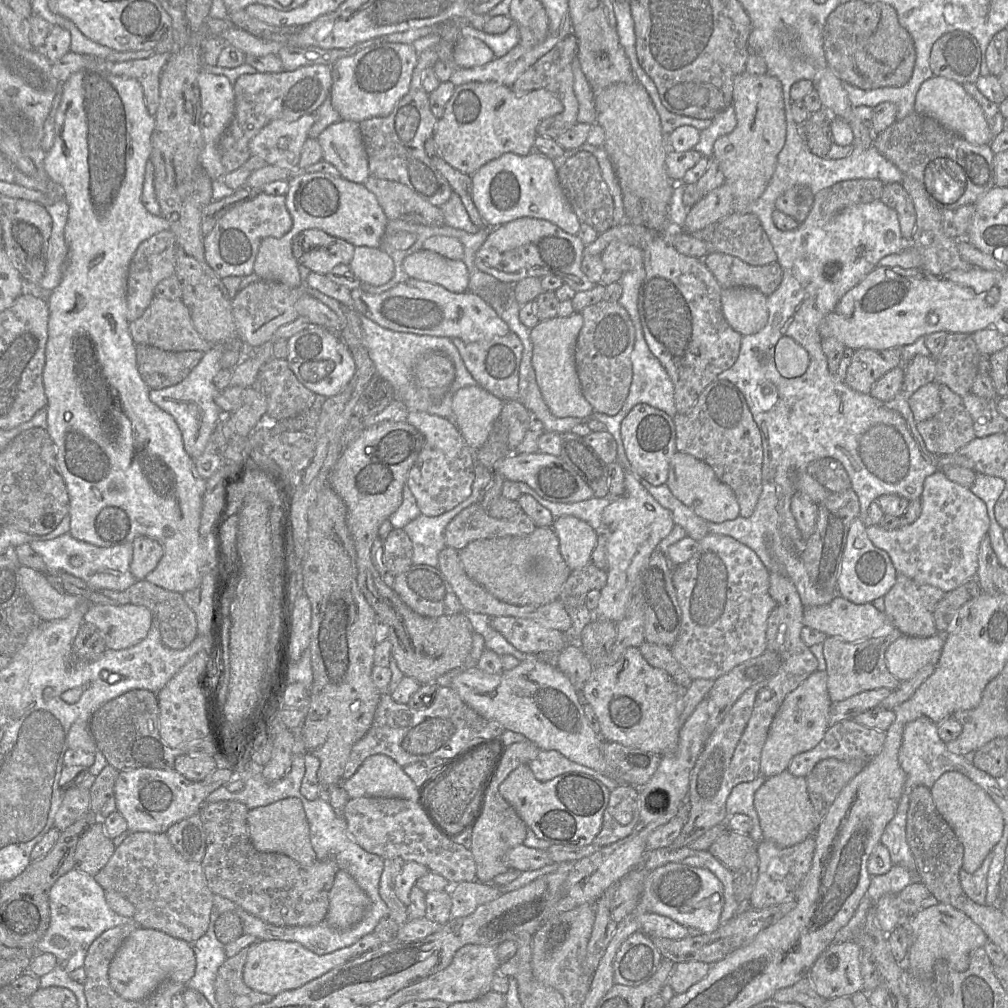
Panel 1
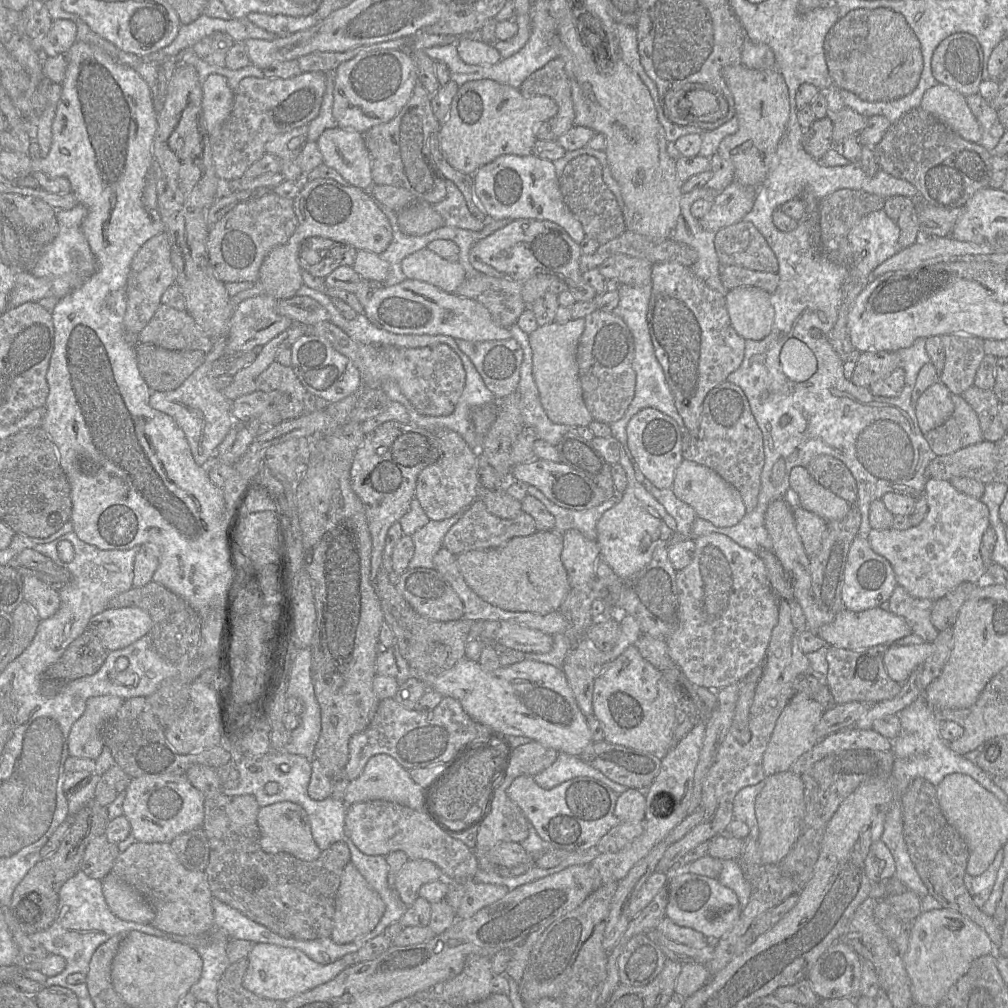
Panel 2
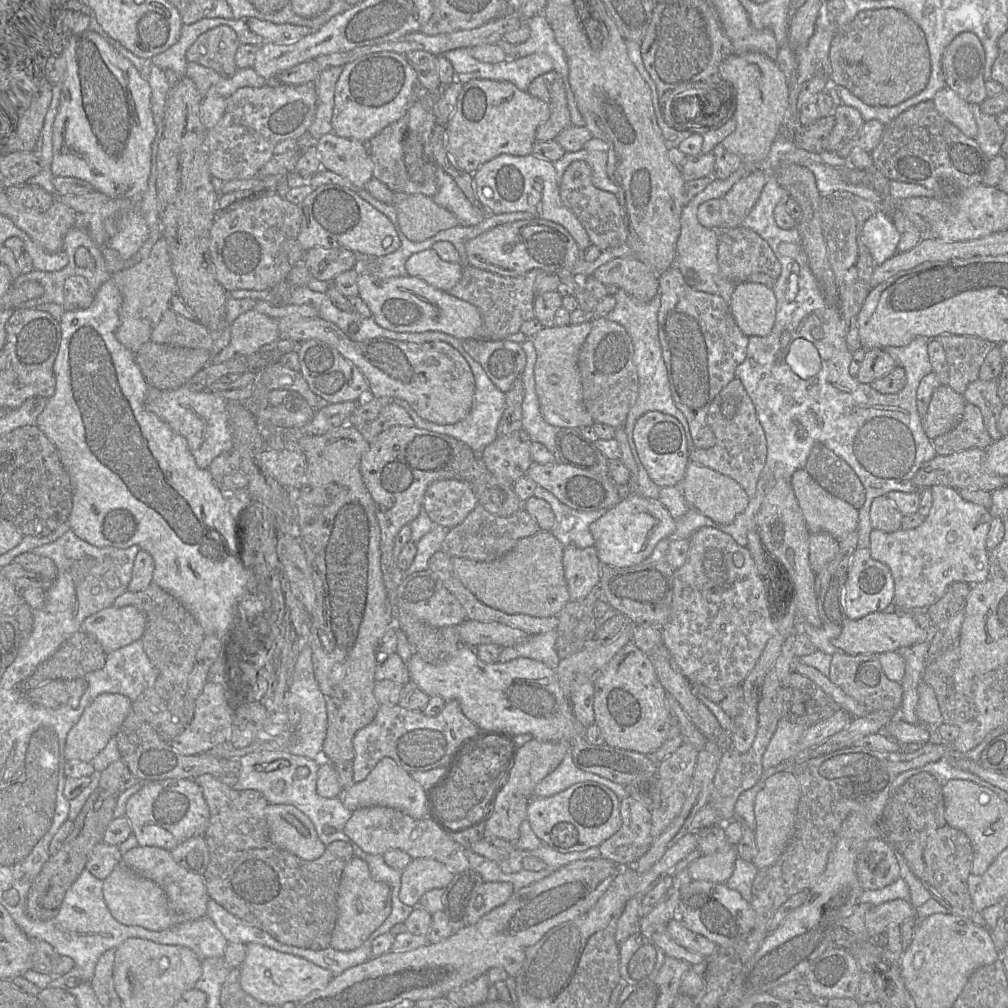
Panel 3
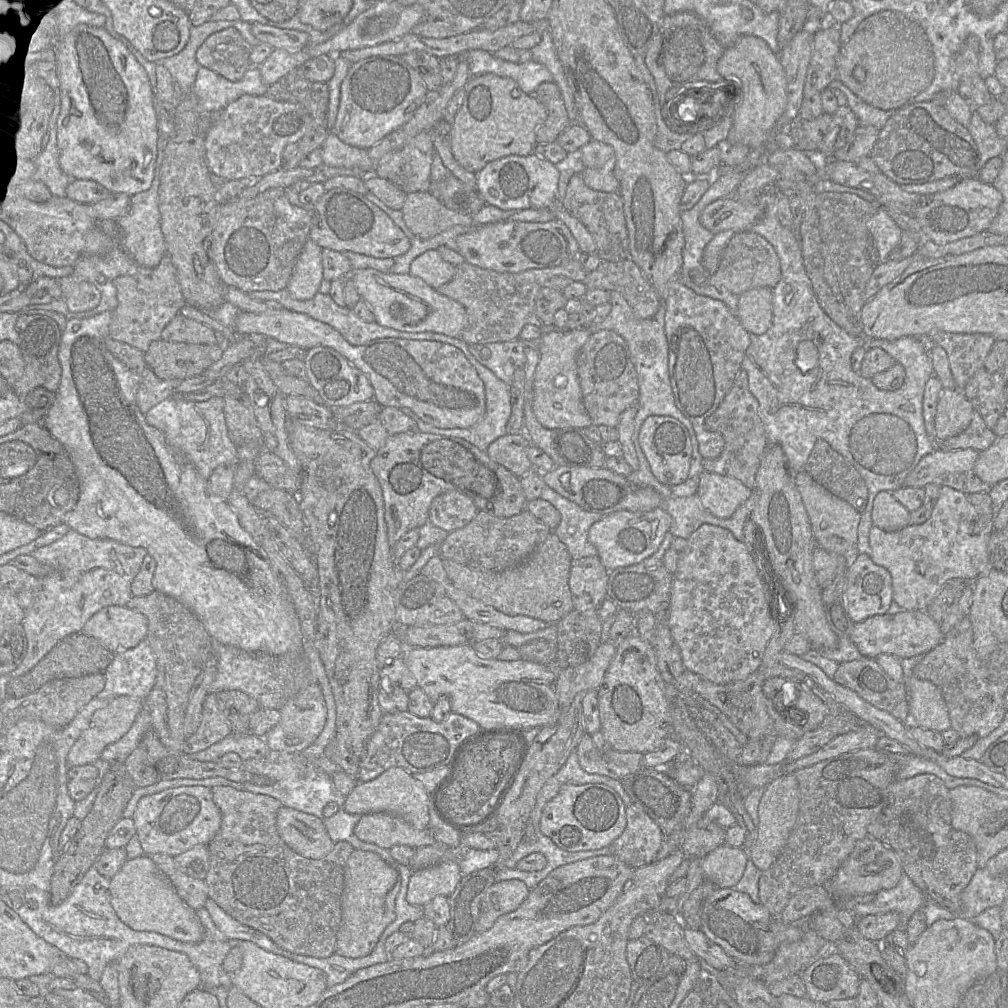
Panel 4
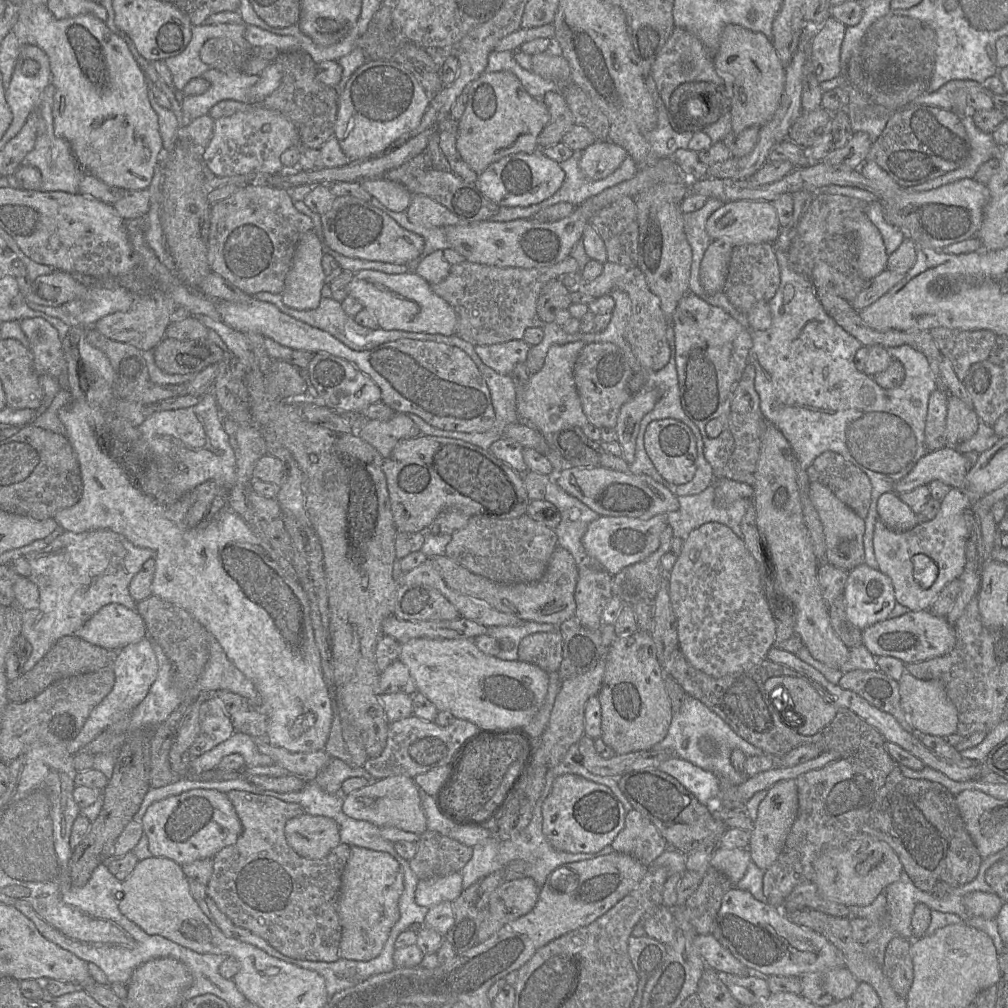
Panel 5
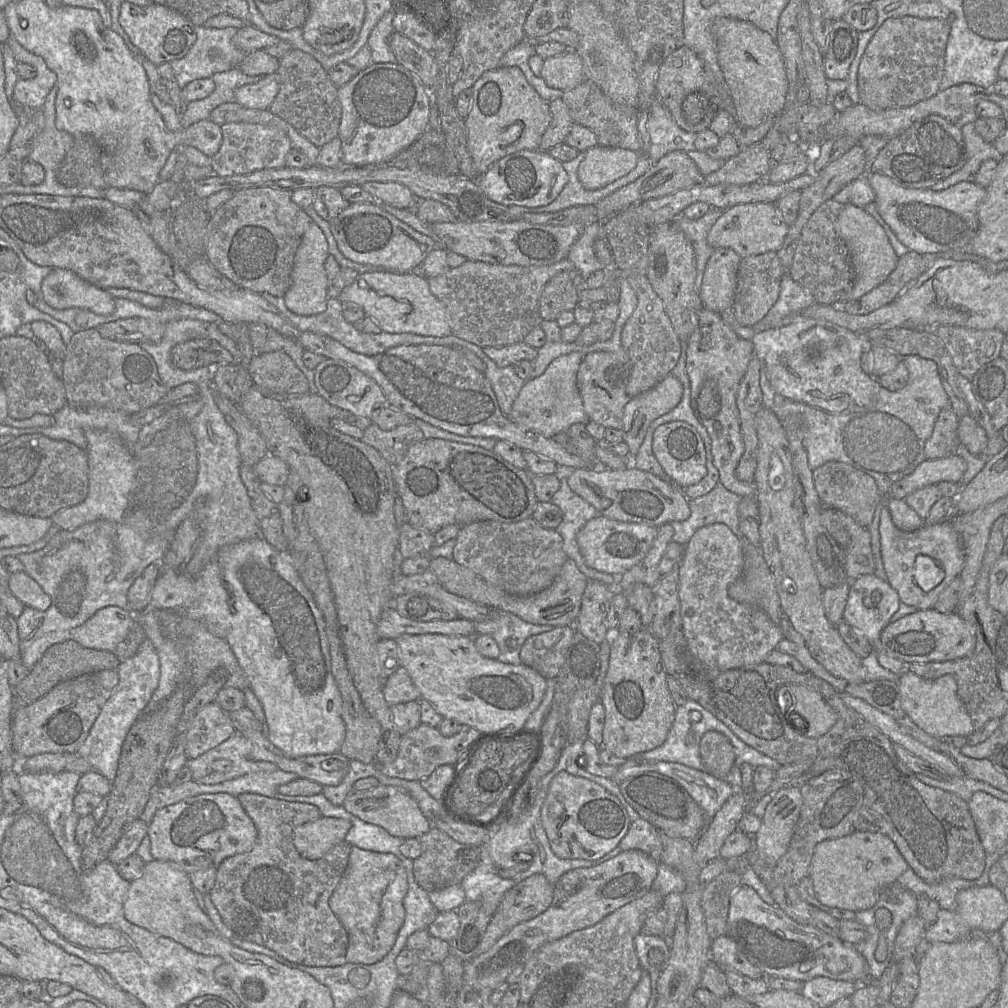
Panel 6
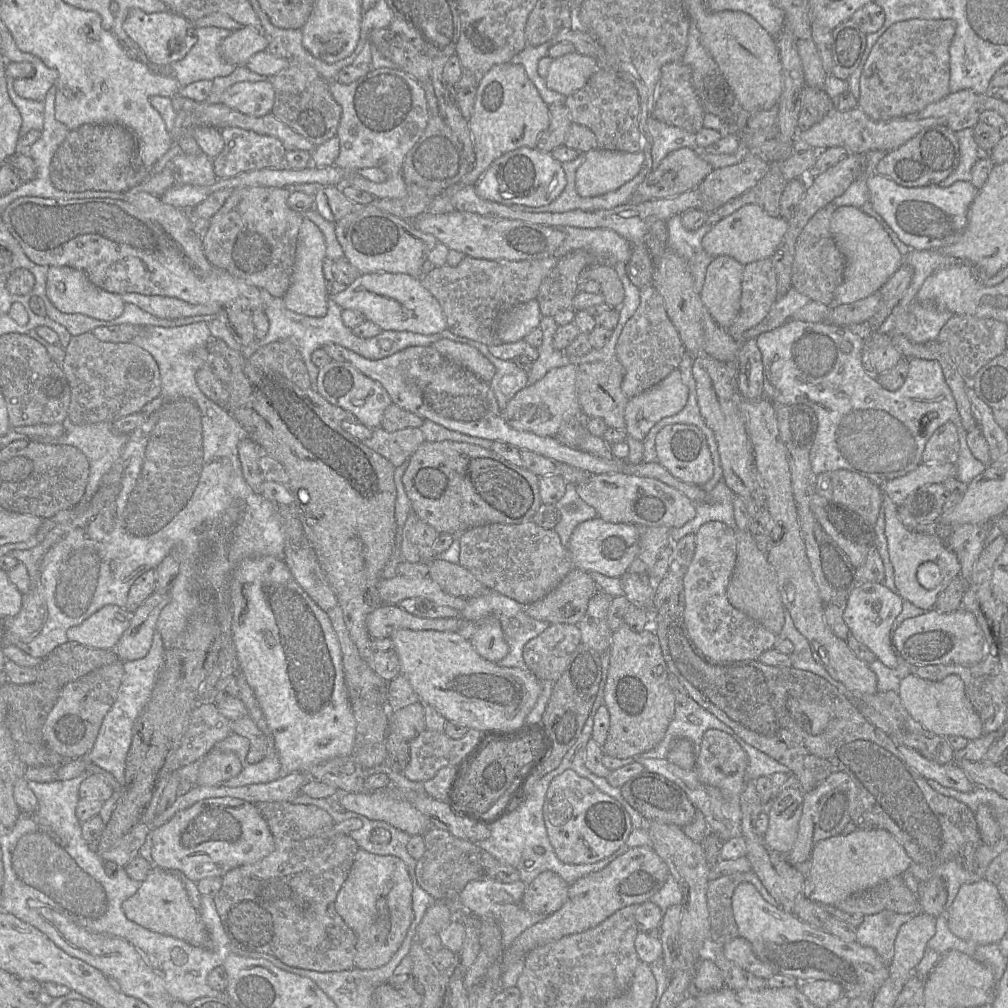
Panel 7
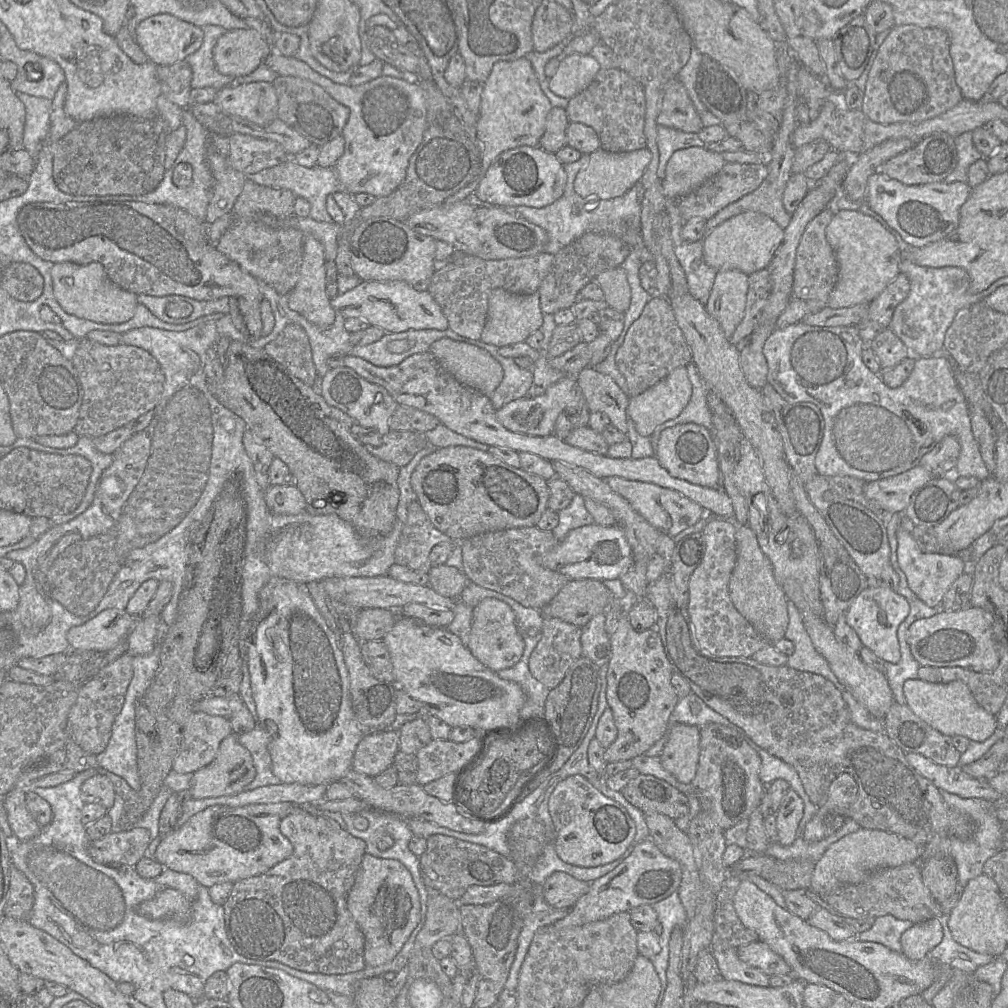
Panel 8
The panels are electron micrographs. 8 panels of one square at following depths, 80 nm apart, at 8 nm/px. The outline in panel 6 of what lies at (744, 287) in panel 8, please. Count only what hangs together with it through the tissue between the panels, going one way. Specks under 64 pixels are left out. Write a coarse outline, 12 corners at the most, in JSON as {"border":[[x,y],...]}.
{"border":[[716,248],[699,297],[718,314],[731,309],[741,258]]}

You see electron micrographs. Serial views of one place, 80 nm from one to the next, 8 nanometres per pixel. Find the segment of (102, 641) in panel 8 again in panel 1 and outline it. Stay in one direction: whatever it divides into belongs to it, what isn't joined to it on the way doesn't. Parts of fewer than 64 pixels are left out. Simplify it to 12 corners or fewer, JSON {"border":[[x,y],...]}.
{"border":[[92,604],[84,622],[106,648],[121,650],[147,636],[152,613],[142,605]]}

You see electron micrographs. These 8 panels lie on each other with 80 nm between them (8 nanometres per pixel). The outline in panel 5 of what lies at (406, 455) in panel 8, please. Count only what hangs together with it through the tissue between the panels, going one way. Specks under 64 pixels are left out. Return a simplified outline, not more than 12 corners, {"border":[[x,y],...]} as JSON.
{"border":[[407,414],[371,420],[358,436],[385,459],[399,442],[422,435]]}

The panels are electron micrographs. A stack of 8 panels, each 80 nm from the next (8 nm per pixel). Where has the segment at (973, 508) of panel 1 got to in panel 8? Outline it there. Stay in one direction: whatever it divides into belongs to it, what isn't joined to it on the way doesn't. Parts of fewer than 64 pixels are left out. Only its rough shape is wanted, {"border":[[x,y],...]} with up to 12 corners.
{"border":[[902,519],[897,561],[909,588],[930,607],[965,571],[958,555],[922,552]]}

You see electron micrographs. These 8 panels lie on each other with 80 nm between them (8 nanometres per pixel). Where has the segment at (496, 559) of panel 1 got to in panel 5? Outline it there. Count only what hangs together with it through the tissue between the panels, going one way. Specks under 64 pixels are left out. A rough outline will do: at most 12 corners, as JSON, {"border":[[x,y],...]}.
{"border":[[559,545],[543,577],[500,584],[445,555],[449,588],[522,621],[575,615],[578,567]]}

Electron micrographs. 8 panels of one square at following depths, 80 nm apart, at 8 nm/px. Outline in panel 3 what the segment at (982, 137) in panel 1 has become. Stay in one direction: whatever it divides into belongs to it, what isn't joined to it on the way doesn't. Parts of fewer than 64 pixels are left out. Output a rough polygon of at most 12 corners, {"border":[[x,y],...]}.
{"border":[[946,86],[935,94],[936,109],[963,134],[976,138],[970,105]]}

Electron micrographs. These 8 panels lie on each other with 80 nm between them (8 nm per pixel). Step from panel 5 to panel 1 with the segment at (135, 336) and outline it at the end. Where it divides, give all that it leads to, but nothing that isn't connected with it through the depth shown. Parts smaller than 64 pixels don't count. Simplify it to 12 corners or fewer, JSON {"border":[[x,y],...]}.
{"border":[[152,235],[129,265],[126,317],[142,316],[175,274],[175,236]]}

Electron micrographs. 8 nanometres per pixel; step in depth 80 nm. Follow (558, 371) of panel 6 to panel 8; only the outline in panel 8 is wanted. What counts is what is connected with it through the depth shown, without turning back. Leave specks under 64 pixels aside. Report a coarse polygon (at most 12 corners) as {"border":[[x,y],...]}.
{"border":[[565,375],[537,397],[496,411],[509,431],[549,436],[567,407],[582,398]]}

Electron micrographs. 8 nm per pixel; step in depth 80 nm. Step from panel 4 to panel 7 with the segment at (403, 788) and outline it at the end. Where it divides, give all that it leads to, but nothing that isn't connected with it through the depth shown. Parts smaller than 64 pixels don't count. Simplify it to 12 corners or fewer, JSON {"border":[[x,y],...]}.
{"border":[[380,791],[345,793],[346,811],[423,836],[430,819]]}

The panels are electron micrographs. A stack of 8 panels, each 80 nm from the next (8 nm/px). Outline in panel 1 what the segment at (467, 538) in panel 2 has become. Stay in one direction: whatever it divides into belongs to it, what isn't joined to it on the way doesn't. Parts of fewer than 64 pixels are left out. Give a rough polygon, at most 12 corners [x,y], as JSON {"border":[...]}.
{"border":[[474,503],[448,523],[444,539],[460,550],[475,540],[528,535],[524,512],[496,519]]}

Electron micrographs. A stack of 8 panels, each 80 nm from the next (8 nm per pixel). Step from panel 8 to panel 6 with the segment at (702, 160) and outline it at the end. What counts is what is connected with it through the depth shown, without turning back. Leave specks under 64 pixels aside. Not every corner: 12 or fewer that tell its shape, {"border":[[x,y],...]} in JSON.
{"border":[[672,151],[595,204],[602,223],[633,204],[702,183],[686,152]]}

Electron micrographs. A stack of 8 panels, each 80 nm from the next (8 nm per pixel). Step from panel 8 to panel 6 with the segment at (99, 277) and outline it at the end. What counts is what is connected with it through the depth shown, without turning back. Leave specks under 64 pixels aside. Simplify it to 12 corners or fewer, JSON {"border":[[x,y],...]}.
{"border":[[70,270],[43,279],[55,309],[115,311],[115,298]]}

